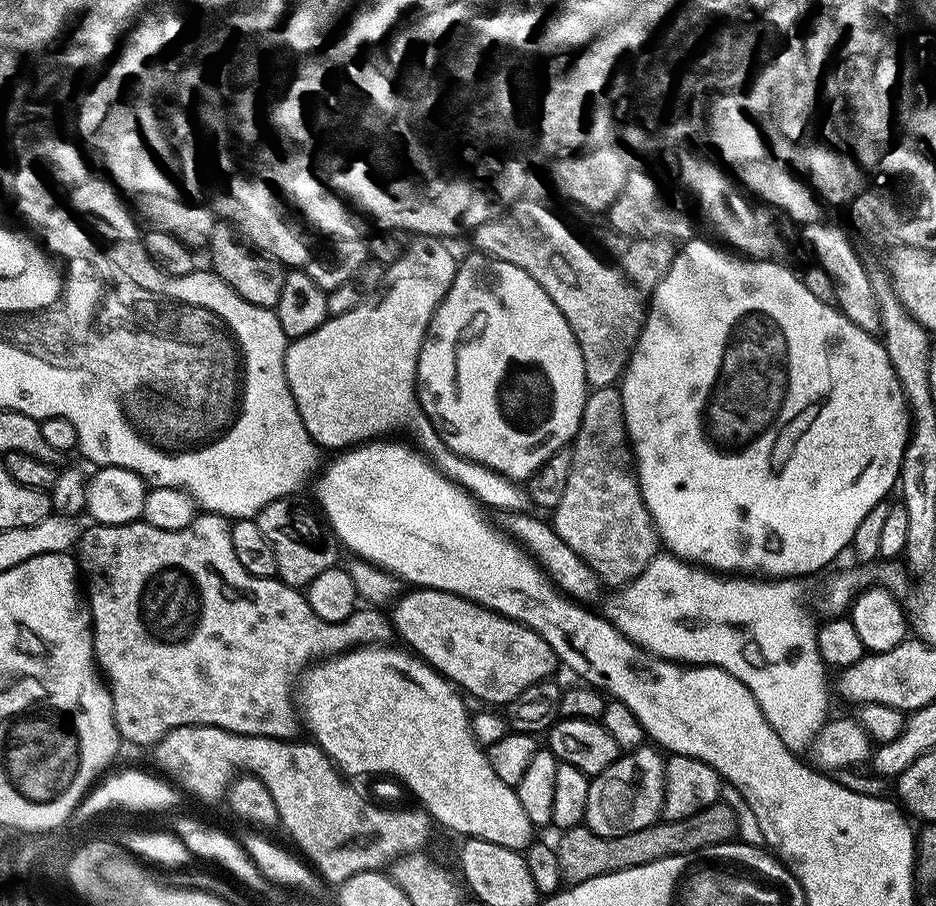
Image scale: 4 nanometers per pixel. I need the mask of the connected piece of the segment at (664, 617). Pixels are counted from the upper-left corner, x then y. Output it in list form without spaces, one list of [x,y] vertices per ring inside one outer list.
[[[658,554],[648,563],[646,570],[638,574],[629,584],[623,585],[608,601],[603,601],[604,609],[602,615],[626,638],[630,638],[639,646],[654,656],[660,656],[664,659],[681,662],[690,666],[715,667],[726,670],[732,677],[738,678],[743,685],[753,694],[755,701],[758,702],[763,716],[771,724],[771,728],[778,734],[779,738],[788,749],[794,753],[801,753],[811,745],[816,736],[816,732],[825,724],[828,712],[828,688],[830,686],[824,678],[826,665],[824,659],[818,654],[816,645],[817,625],[812,624],[810,617],[804,613],[804,588],[799,579],[796,578],[745,578],[740,574],[717,574],[703,566],[689,564],[687,560],[679,560],[677,556],[671,554]]]

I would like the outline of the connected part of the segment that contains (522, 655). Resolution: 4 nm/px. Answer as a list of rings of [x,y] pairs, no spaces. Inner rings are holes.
[[[413,587],[402,596],[391,605],[390,619],[395,635],[401,636],[405,640],[403,643],[418,654],[424,663],[432,665],[444,679],[452,681],[457,689],[463,690],[469,697],[472,695],[485,700],[488,703],[485,705],[507,706],[514,697],[522,694],[522,690],[526,690],[526,686],[549,679],[552,671],[558,668],[556,655],[554,650],[550,650],[546,638],[517,620],[507,620],[505,616],[491,612],[473,600],[455,596],[453,592],[439,592],[436,588]]]

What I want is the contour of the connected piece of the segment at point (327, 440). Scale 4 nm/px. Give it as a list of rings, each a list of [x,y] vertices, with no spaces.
[[[416,238],[416,240],[405,247],[403,254],[390,265],[387,265],[384,276],[384,293],[381,294],[380,300],[376,300],[373,304],[362,302],[354,310],[350,310],[341,316],[334,316],[325,320],[324,325],[318,330],[314,330],[305,336],[295,337],[289,343],[288,347],[284,349],[284,373],[286,374],[286,382],[290,386],[290,394],[292,401],[296,404],[298,414],[302,418],[302,422],[306,426],[306,430],[312,435],[312,439],[320,445],[321,449],[328,450],[328,448],[336,448],[332,450],[347,450],[357,444],[365,443],[369,440],[379,440],[387,437],[389,434],[400,434],[403,428],[408,428],[407,439],[411,441],[415,447],[419,448],[424,453],[426,459],[435,466],[435,468],[442,473],[448,480],[452,480],[459,488],[471,494],[473,500],[479,502],[485,509],[498,508],[502,510],[501,513],[507,514],[509,512],[528,512],[530,508],[530,501],[528,499],[527,487],[521,486],[517,481],[511,480],[509,476],[503,476],[500,472],[495,472],[490,466],[486,466],[477,460],[471,460],[465,456],[459,456],[454,450],[450,450],[450,446],[446,446],[446,442],[442,442],[440,431],[432,424],[430,417],[420,409],[420,397],[416,394],[416,363],[420,357],[420,347],[424,341],[424,336],[428,332],[428,324],[432,321],[432,315],[436,312],[436,307],[442,301],[444,296],[450,290],[450,286],[456,277],[456,269],[458,267],[457,257],[452,257],[452,252],[447,248],[445,241],[440,238]]]

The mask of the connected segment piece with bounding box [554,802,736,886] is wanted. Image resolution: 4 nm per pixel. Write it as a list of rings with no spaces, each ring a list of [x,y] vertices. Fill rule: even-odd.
[[[717,802],[685,820],[657,822],[625,836],[606,838],[594,834],[586,826],[566,828],[559,833],[560,841],[554,847],[558,854],[558,867],[562,870],[564,884],[581,884],[590,878],[621,872],[627,868],[646,866],[667,856],[685,856],[715,844],[727,844],[736,832],[736,816],[725,802]]]

